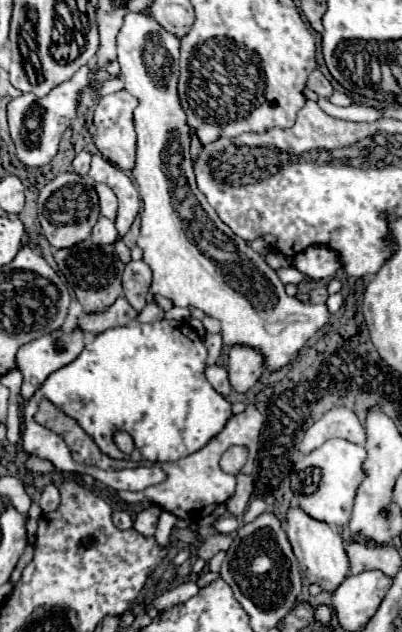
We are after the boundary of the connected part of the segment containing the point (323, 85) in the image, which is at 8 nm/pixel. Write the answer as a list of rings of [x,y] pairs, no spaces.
[[[318,69],[310,73],[306,85],[308,85],[308,89],[312,89],[318,97],[330,97],[330,95],[334,93],[332,83],[330,83],[330,81],[328,81],[328,79],[318,71]]]

